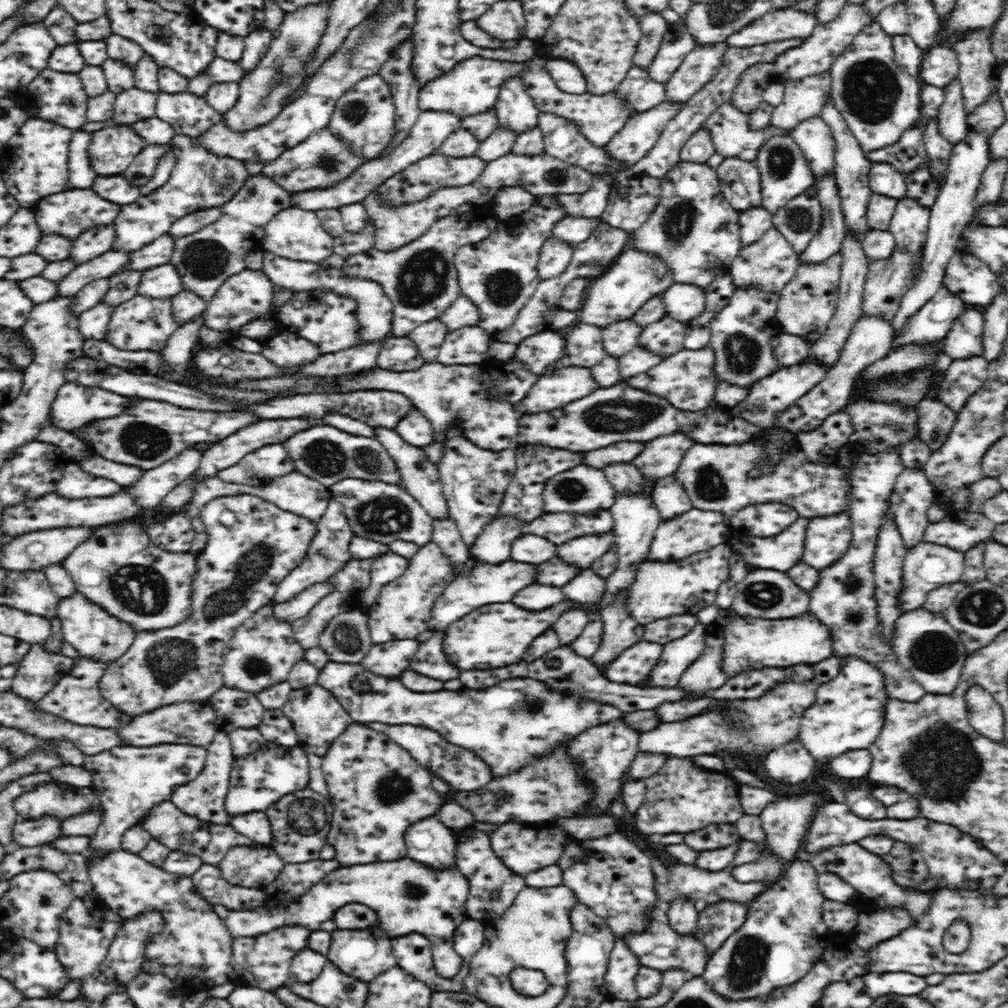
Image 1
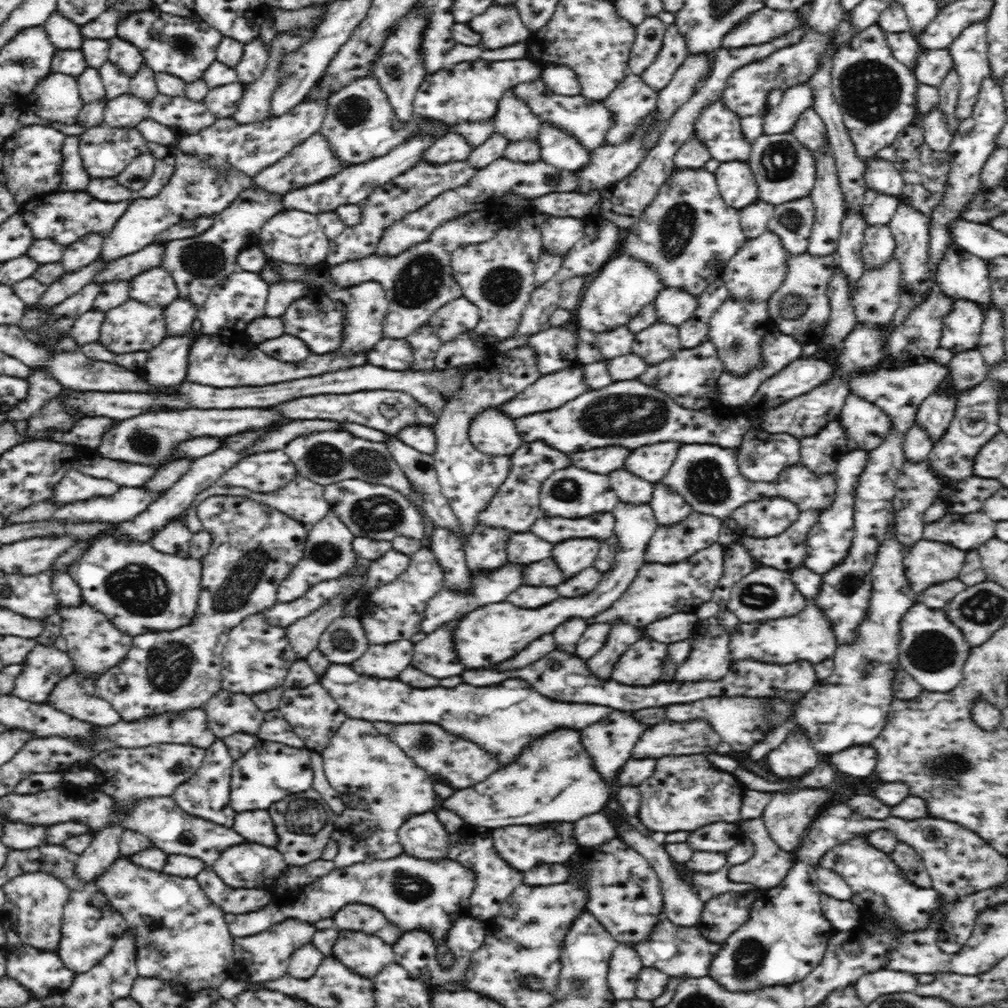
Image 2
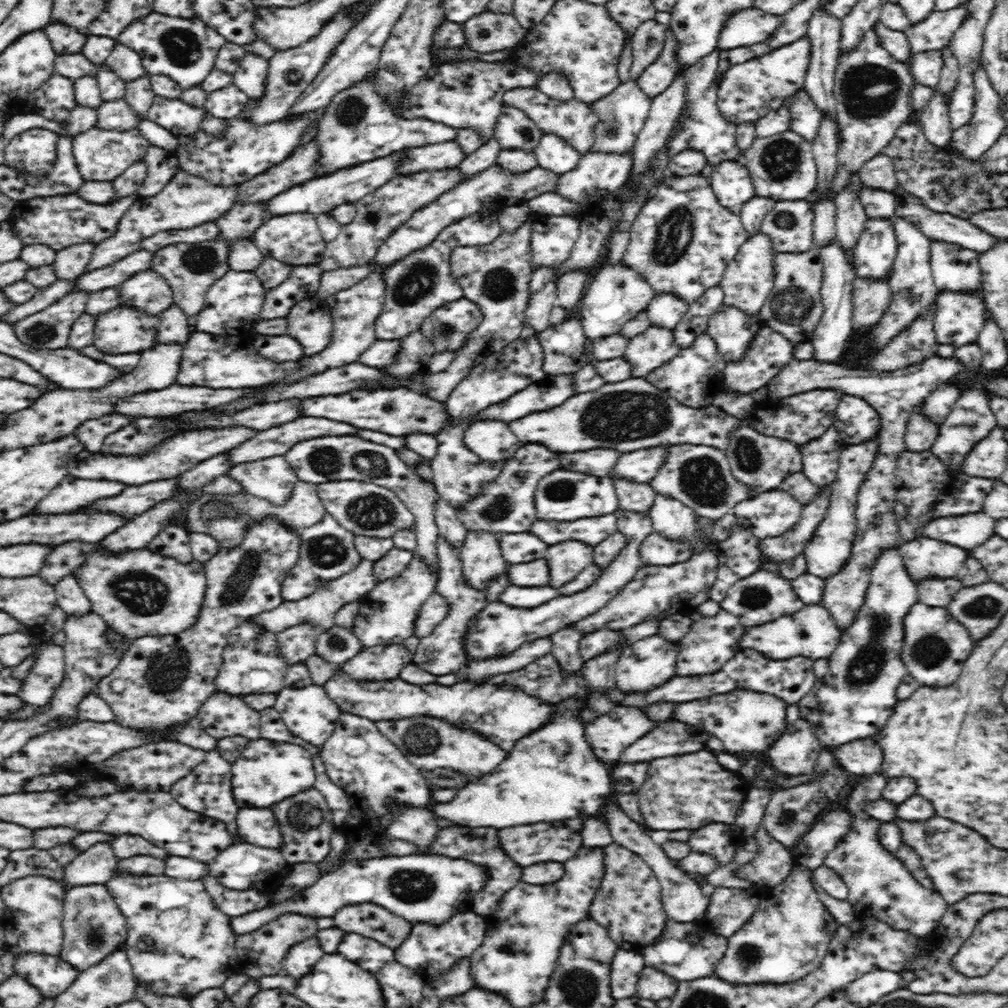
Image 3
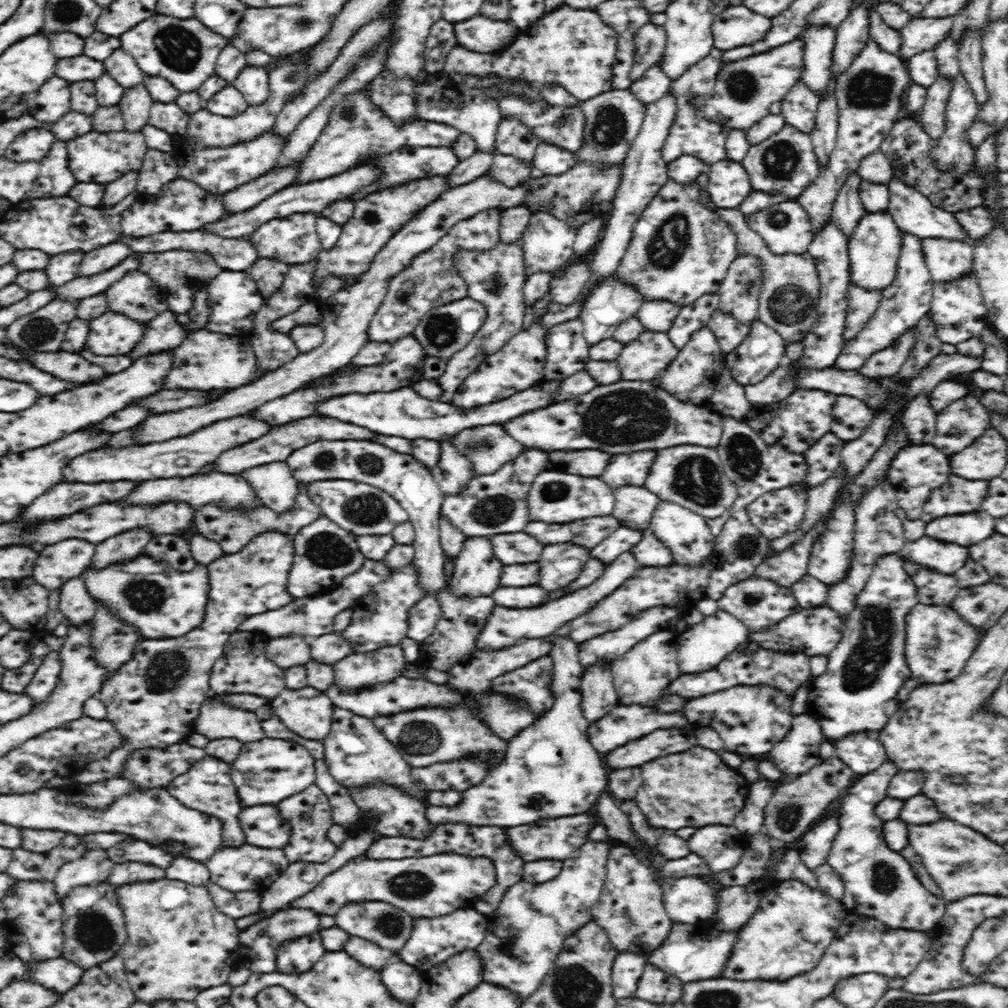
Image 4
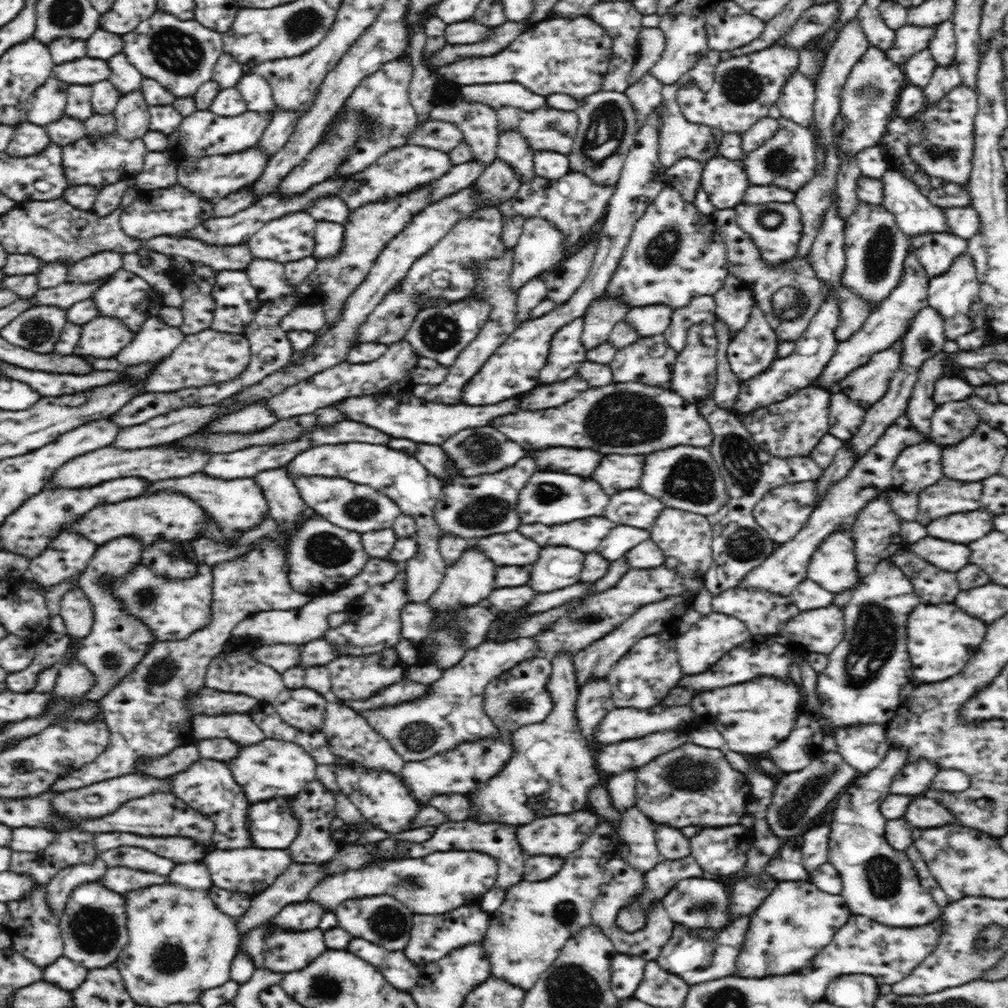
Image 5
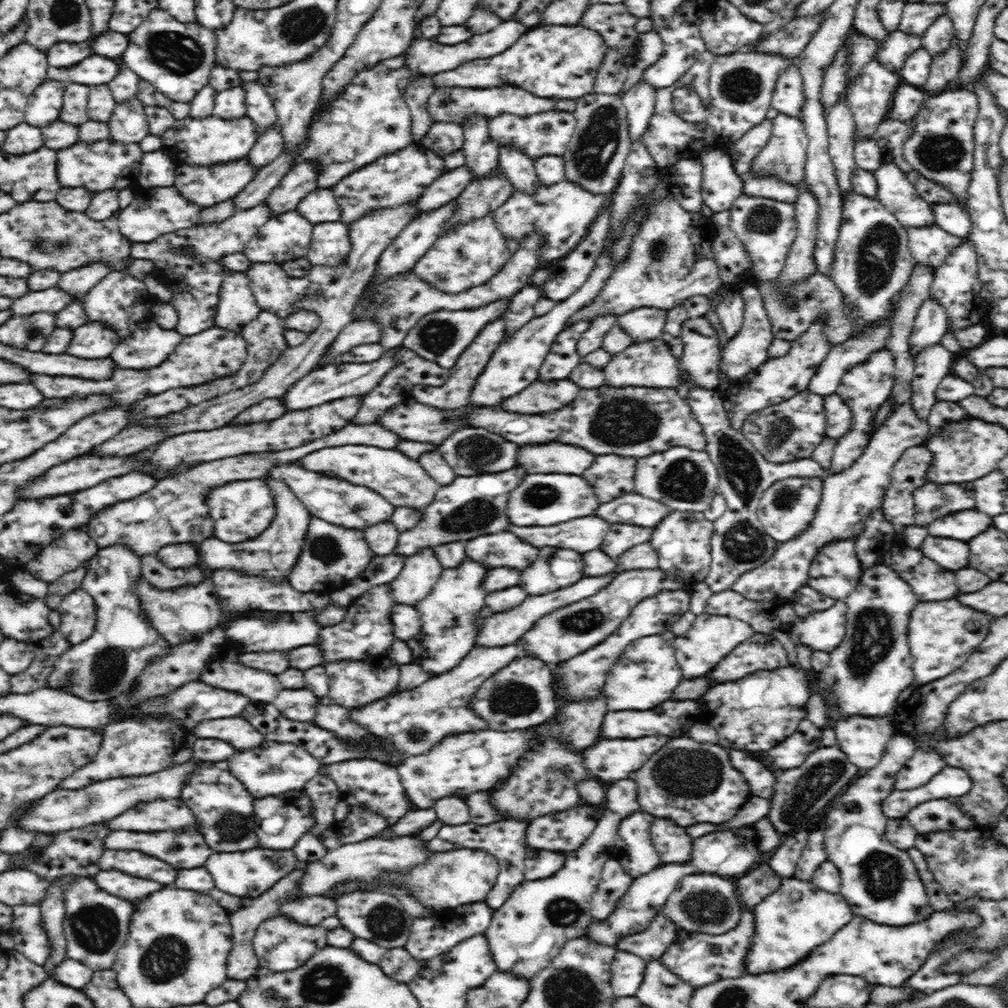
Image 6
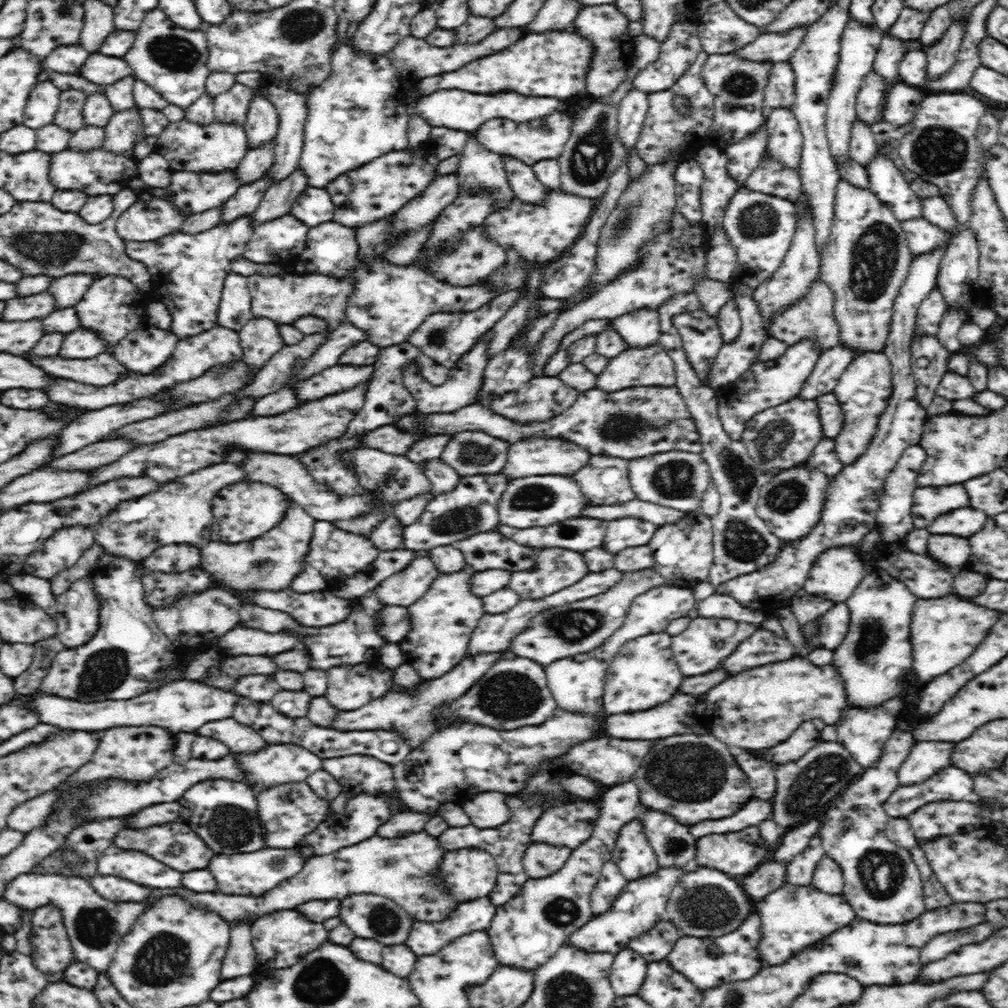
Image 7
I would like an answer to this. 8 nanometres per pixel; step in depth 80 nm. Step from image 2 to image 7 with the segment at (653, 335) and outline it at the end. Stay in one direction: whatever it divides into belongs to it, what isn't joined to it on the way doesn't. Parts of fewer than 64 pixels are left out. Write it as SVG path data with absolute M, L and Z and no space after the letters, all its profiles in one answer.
M659 344L646 348L630 348L609 360L604 372L598 375L596 389L616 392L633 387L670 387L676 385L676 371L673 360Z

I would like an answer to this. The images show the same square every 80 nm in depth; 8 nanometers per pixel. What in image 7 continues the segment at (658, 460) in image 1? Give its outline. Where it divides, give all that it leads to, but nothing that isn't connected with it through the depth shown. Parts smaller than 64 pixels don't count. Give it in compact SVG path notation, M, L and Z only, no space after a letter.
M591 456L590 464L573 474L586 502L594 506L622 504L636 496L628 486L628 460Z

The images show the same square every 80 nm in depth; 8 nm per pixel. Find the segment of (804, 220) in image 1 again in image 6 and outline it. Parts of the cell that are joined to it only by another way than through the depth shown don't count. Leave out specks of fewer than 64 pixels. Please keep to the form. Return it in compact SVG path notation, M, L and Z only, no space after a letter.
M742 192L728 211L730 228L750 257L750 265L752 265L750 275L752 276L749 277L748 282L755 285L758 284L758 281L776 280L780 276L780 272L784 270L792 243L796 240L795 204L752 197Z

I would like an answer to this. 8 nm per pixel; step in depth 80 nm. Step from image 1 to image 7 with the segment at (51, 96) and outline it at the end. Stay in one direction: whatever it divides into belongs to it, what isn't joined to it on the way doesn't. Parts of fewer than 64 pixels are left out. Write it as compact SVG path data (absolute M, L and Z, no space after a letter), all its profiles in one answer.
M49 80L36 84L25 106L23 124L34 130L52 124L59 107L61 92Z

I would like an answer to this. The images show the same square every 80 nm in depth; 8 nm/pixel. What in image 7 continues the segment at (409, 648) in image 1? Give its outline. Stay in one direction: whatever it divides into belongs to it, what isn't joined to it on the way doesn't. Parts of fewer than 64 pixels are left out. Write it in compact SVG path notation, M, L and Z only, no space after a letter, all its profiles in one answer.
M373 655L370 659L364 660L362 664L354 666L336 666L330 668L328 674L328 692L326 698L328 702L338 708L338 710L353 711L361 706L367 705L370 701L376 700L384 696L394 683L393 673L388 672L386 667L383 667L377 655Z

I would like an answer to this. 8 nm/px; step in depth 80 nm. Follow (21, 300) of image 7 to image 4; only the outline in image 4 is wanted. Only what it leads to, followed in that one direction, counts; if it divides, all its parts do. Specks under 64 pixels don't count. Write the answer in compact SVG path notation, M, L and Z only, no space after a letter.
M132 253L114 269L102 272L92 277L77 277L60 287L56 287L55 298L62 301L82 301L98 293L104 293L114 282L124 278L128 272L138 270L140 256L143 254Z

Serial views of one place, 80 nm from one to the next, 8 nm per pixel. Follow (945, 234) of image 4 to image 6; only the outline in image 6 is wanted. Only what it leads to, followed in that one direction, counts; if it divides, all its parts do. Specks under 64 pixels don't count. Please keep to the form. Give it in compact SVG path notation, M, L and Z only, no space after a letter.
M885 160L873 172L877 182L877 199L900 221L906 230L937 225L931 203L926 202L900 167Z

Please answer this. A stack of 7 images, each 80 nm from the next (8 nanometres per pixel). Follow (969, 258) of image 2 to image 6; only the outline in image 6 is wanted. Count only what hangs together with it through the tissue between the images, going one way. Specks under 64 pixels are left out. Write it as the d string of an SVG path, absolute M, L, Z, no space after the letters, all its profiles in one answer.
M938 225L910 228L907 235L916 265L928 266L933 270L940 268L948 254L952 254L962 243L962 238L942 230Z

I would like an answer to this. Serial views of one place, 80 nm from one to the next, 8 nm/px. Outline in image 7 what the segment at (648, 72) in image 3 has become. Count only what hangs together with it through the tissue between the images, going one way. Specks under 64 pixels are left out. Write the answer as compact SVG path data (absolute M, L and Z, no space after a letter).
M632 88L618 104L618 140L629 150L637 141L648 110L645 92Z

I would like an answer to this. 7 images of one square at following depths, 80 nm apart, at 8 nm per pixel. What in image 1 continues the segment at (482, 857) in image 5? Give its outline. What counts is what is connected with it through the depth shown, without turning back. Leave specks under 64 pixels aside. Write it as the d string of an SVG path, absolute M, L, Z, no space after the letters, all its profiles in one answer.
M402 858L396 861L372 862L372 864L356 864L350 867L340 867L333 870L316 886L312 886L308 892L304 892L296 902L290 902L286 908L256 908L256 910L228 910L220 904L213 905L214 911L224 920L233 938L258 936L270 932L270 928L278 926L306 926L310 930L318 930L318 926L332 918L336 908L342 908L344 904L358 902L366 904L378 915L380 928L388 932L391 938L404 936L410 933L418 933L426 936L431 942L433 950L433 963L436 973L442 978L452 978L458 974L463 964L461 956L454 950L453 934L456 927L469 918L466 901L469 897L469 882L458 867L450 867L444 870L432 869L410 858Z

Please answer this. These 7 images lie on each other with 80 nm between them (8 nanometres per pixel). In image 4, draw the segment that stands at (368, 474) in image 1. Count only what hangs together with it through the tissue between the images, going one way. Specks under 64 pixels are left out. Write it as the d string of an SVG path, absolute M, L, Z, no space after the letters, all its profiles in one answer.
M358 439L318 440L294 450L287 458L292 474L300 483L314 481L354 481L369 484L395 498L409 514L415 530L412 544L415 555L411 564L419 574L420 588L426 595L436 595L444 586L444 551L440 542L439 520L444 493L431 470L412 454L400 454L376 441Z

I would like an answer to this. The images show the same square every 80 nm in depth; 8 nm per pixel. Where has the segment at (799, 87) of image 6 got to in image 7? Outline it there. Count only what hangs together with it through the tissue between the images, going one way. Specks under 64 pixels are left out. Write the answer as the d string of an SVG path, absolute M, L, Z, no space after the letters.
M776 60L764 89L763 106L791 109L795 97L795 74L788 61Z

